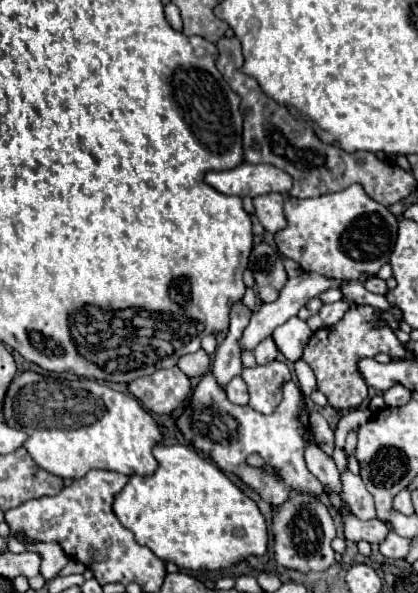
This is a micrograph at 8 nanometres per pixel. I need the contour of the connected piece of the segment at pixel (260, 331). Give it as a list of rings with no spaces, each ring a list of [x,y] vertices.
[[[303,272],[301,276],[297,278],[289,278],[283,286],[283,290],[279,292],[279,298],[275,302],[265,302],[261,304],[261,308],[257,312],[253,312],[251,316],[251,322],[247,324],[247,328],[243,330],[243,338],[239,338],[239,346],[243,346],[243,350],[253,350],[263,338],[269,338],[273,334],[273,330],[277,326],[281,326],[283,322],[287,322],[291,316],[297,316],[297,312],[311,300],[311,298],[317,298],[321,292],[325,290],[341,290],[345,286],[343,280],[339,278],[327,278],[323,274],[315,274],[315,272]]]

